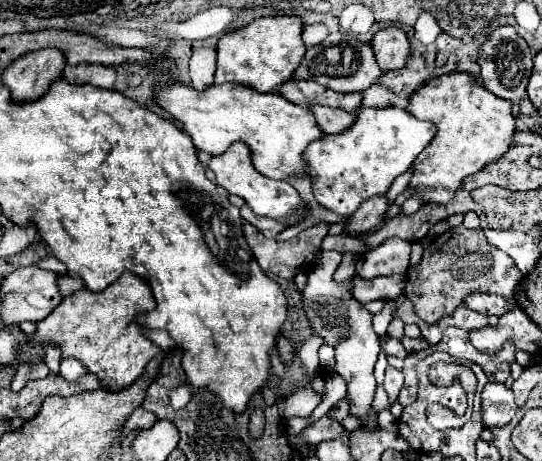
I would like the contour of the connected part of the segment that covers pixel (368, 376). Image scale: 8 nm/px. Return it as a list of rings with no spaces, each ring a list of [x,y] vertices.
[[[321,251],[317,255],[317,263],[309,271],[307,287],[303,289],[303,309],[309,317],[311,327],[317,335],[329,341],[335,347],[335,365],[333,373],[341,375],[347,381],[347,401],[349,401],[349,413],[361,421],[367,429],[377,429],[377,413],[373,411],[373,395],[377,389],[377,381],[373,377],[373,367],[377,363],[379,355],[379,337],[371,327],[371,313],[363,309],[361,303],[357,303],[351,295],[351,281],[337,283],[333,281],[333,273],[341,263],[339,251]]]

